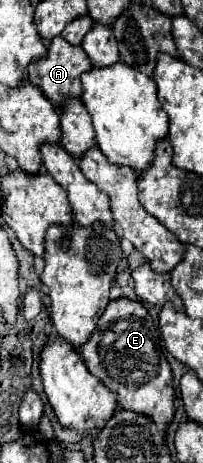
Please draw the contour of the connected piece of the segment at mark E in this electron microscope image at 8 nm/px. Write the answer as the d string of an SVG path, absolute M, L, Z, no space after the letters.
M120 297L108 303L98 319L96 333L78 349L86 367L110 391L118 395L118 405L136 413L148 415L154 423L166 425L174 417L174 387L172 371L162 351L162 337L140 301Z

